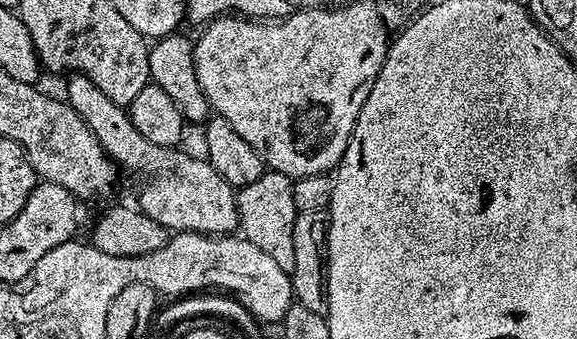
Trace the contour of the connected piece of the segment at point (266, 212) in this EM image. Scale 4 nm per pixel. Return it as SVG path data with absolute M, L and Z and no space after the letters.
M267 170L253 184L238 187L235 195L239 213L239 230L242 237L248 238L261 252L265 252L285 271L293 270L293 224L296 208L293 204L292 179L278 174L276 170Z

